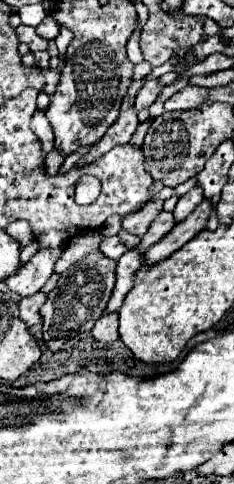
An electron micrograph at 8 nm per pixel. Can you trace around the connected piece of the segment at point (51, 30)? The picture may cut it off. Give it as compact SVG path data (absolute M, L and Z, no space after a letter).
M46 16L46 18L36 26L36 32L38 32L42 38L52 40L52 38L56 38L56 36L58 36L60 26L58 26L58 22L56 22L52 16Z

